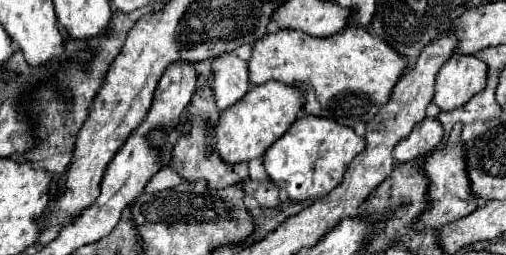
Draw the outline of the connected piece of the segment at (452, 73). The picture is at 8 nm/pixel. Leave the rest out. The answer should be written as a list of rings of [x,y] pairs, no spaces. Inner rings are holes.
[[[455,53],[437,73],[433,101],[441,111],[453,111],[465,105],[487,85],[487,65],[475,55]]]

